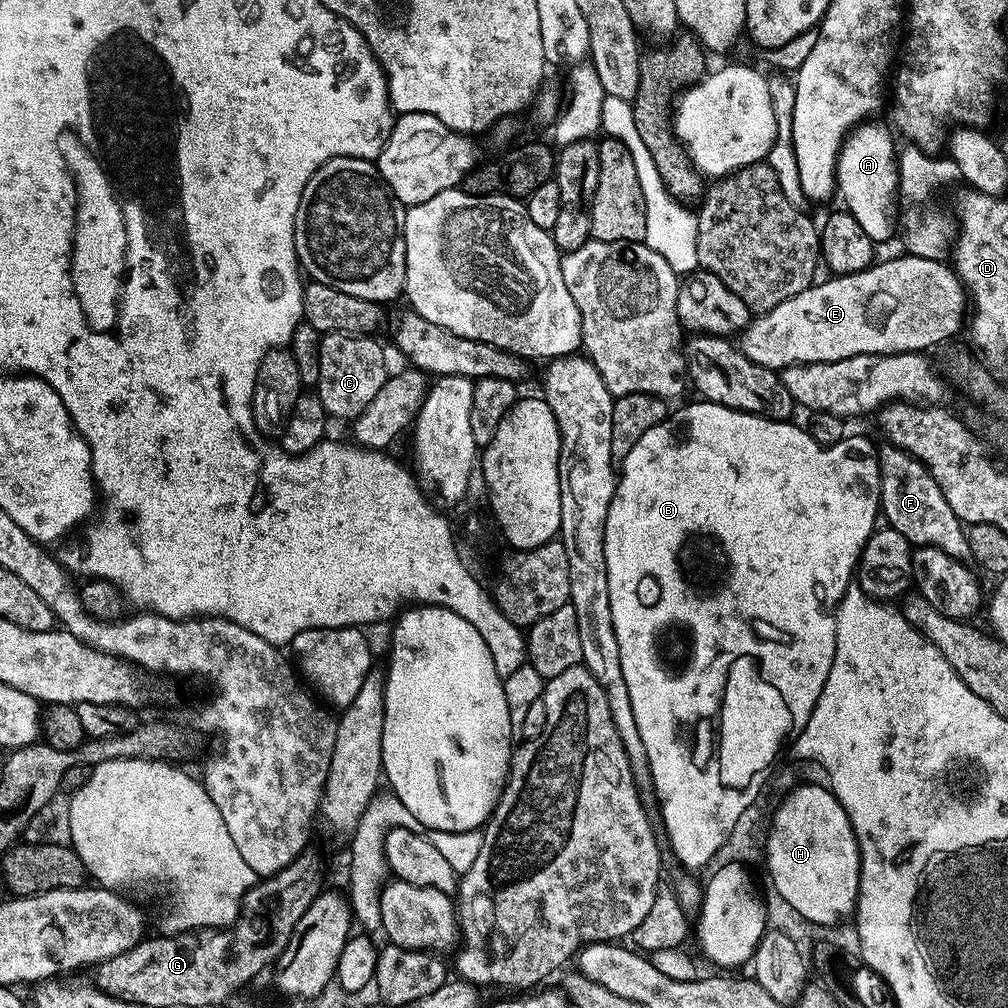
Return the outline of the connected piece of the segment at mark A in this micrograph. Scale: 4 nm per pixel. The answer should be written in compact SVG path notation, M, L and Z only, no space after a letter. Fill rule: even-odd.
M876 122L856 125L848 133L844 145L840 147L836 163L836 192L844 199L843 211L858 221L858 226L862 226L866 238L870 238L873 245L880 246L892 235L895 237L898 232L898 211L896 212L900 178L897 168L898 145L892 141L894 132L887 123L886 125L872 123Z

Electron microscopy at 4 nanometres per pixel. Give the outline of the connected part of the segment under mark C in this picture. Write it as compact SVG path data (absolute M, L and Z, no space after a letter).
M325 332L318 350L318 382L314 394L322 402L329 417L351 422L374 402L374 394L388 381L390 369L384 365L384 352L371 335L348 332Z

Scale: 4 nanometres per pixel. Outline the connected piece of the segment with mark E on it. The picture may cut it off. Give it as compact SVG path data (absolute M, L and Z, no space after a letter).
M898 254L893 260L884 260L881 264L880 261L874 262L849 276L833 275L828 278L832 280L821 279L802 290L802 294L778 302L774 310L749 319L748 327L739 333L738 347L750 362L758 362L773 370L783 370L795 364L838 362L854 355L927 353L935 344L946 343L963 324L965 327L966 313L970 308L970 297L956 275L955 267L944 263L943 259Z

